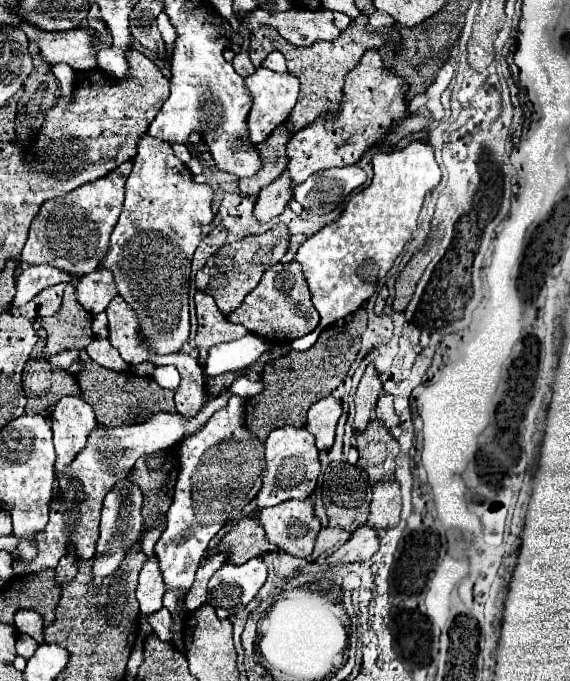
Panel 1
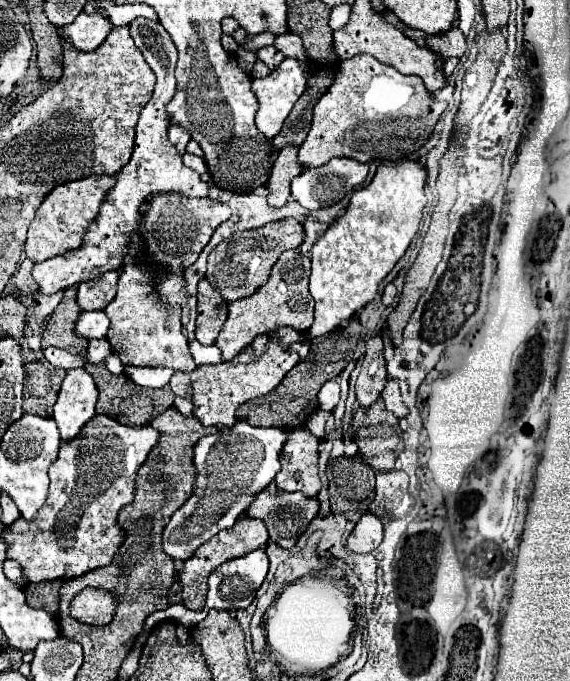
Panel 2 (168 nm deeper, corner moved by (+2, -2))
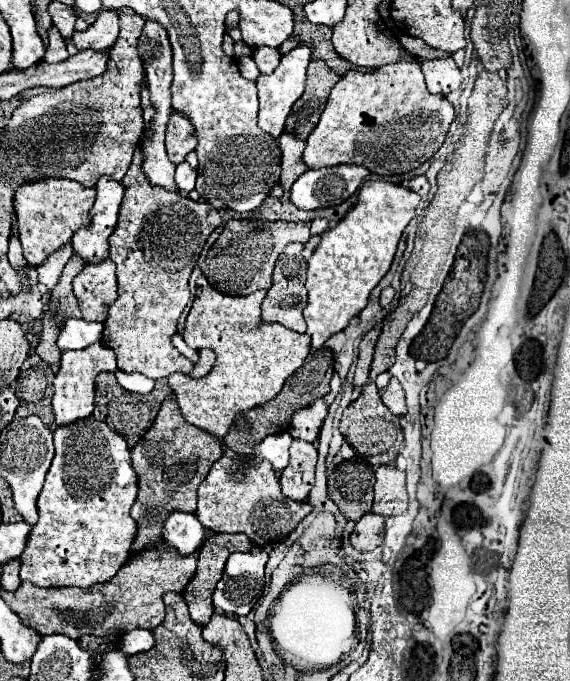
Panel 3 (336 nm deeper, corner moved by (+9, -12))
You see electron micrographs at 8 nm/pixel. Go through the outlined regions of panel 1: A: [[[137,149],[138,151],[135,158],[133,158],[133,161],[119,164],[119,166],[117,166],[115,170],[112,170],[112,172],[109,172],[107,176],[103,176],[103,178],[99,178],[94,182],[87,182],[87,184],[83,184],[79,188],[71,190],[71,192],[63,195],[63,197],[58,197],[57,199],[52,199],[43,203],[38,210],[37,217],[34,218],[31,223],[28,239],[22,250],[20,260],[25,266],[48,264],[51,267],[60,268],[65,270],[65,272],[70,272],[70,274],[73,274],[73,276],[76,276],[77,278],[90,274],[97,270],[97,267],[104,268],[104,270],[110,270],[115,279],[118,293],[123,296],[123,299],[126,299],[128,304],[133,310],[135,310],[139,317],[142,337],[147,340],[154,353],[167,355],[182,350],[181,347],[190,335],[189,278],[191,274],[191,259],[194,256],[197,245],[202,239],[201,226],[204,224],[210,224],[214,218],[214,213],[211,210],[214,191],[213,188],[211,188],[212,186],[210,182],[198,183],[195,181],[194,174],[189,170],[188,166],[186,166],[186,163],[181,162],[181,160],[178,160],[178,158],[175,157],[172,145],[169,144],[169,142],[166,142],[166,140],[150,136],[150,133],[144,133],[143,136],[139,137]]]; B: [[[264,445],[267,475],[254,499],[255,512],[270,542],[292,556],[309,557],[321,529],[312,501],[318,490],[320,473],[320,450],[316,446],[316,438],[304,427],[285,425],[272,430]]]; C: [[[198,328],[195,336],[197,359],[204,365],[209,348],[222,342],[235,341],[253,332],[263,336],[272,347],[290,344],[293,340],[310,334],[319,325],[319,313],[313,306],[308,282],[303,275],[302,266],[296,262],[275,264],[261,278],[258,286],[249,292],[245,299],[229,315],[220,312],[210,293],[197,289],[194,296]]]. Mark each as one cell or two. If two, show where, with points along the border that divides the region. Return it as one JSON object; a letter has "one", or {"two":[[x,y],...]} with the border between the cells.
{"A":{"two":[[132,161],[124,183],[121,211],[110,232],[108,247],[100,258],[100,266]]},"B":{"two":[[312,496],[310,495],[305,499],[286,499],[280,503],[263,507],[256,513]]},"C":{"two":[[227,315],[226,317],[232,323],[240,324],[248,331]]}}

